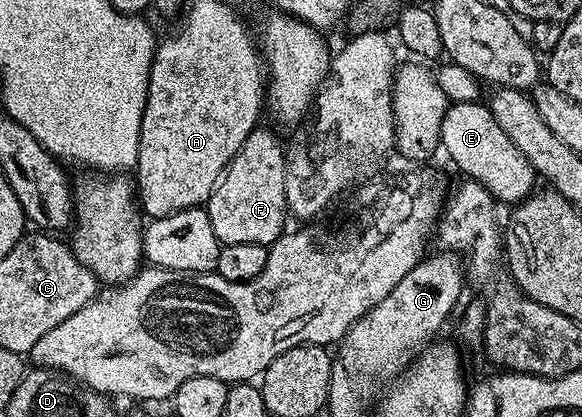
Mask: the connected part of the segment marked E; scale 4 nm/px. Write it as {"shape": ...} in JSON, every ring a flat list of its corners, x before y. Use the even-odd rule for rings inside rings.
{"shape":[[484,101,454,102,447,107,441,125,440,149,462,170,466,179,478,182,487,192,493,195,498,203,516,204,534,193,539,182,539,175,533,166,511,144,511,138,493,119,488,105]]}

